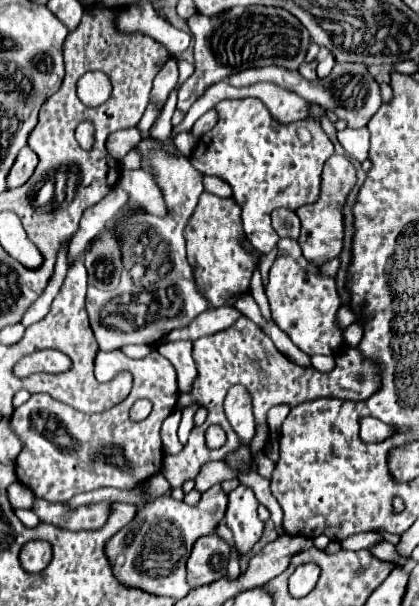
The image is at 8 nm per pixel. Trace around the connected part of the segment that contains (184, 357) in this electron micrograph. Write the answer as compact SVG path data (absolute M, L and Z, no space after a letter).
M191 340L169 342L169 344L161 344L159 346L159 352L177 370L178 388L181 392L191 392L193 390L193 382L197 378L197 368L195 368L195 360L191 356L191 350L193 350L193 342Z

